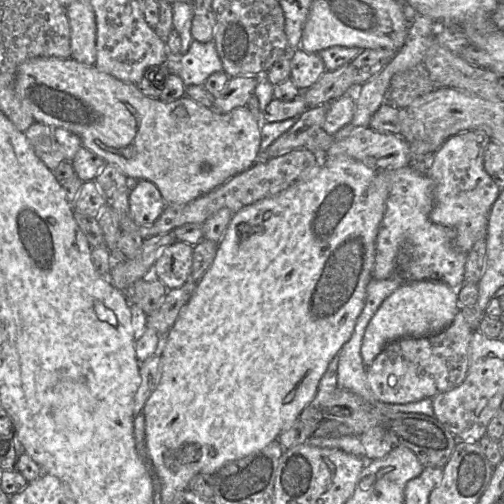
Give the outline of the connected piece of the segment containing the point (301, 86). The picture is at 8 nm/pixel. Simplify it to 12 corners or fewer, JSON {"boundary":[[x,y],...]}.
{"boundary":[[292,51],[290,77],[300,91],[326,71],[318,53]]}

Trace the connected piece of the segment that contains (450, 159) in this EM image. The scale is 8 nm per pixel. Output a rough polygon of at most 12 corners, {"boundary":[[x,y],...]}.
{"boundary":[[485,130],[433,154],[430,220],[467,253],[501,191],[483,166]]}

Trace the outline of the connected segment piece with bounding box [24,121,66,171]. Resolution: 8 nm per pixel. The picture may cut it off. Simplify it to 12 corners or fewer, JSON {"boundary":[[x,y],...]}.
{"boundary":[[34,121],[24,132],[50,171],[66,161],[54,129]]}

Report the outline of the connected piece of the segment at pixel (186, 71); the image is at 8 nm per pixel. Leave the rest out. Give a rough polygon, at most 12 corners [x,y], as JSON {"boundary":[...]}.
{"boundary":[[193,39],[173,73],[185,84],[204,85],[224,71],[214,40]]}

